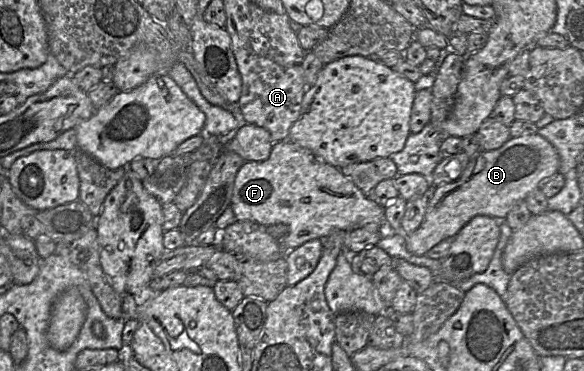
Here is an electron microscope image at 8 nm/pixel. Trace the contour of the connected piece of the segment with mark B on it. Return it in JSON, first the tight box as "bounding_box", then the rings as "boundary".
{"bounding_box":[405,134,560,256],"boundary":[[[538,134],[511,137],[498,149],[479,151],[470,157],[459,179],[433,187],[421,226],[405,236],[407,250],[423,256],[444,239],[456,236],[477,215],[504,220],[519,201],[559,173],[559,165],[560,158],[554,146]]]}

